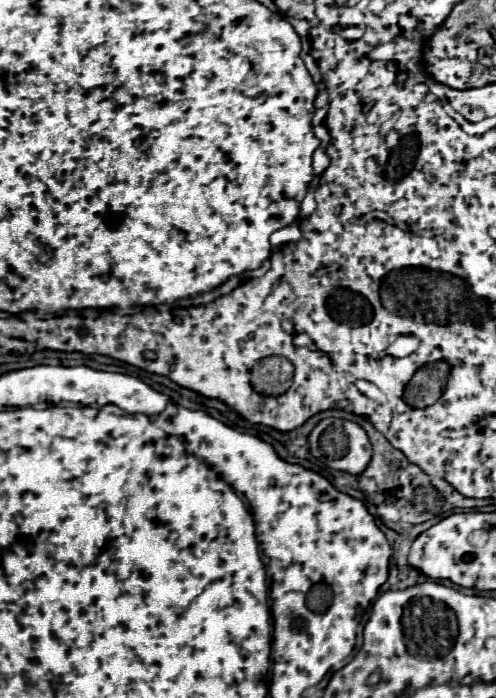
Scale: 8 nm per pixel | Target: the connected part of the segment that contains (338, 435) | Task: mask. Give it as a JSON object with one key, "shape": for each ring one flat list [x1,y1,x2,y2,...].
{"shape":[[334,417,322,419,312,429,312,433,308,435,308,445,310,445,310,453,318,461,328,465,330,469,348,471,352,475,360,475,366,469,366,465,370,463,370,459,372,459,372,445,368,441,366,431,358,423,348,421,348,419,346,421,344,419,334,419]]}

